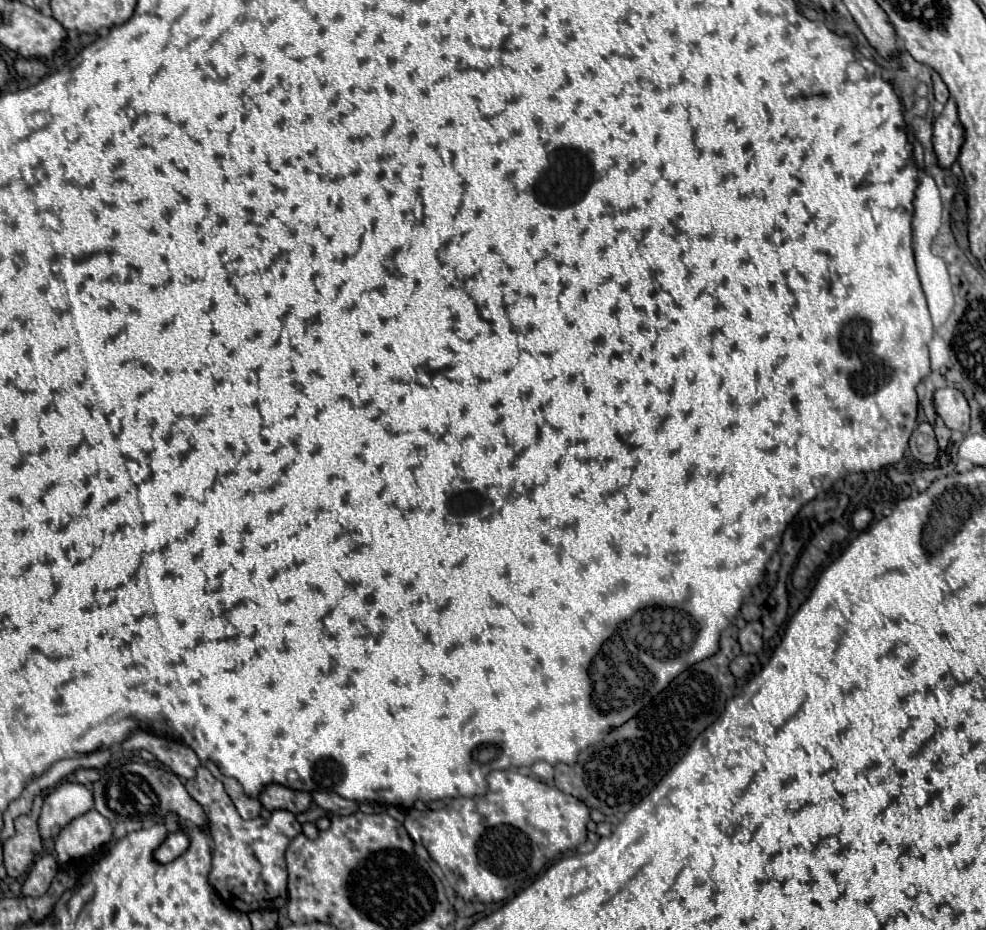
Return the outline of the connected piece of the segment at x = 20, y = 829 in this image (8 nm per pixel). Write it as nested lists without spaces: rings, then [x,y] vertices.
[[[37,799],[33,805],[31,815],[23,815],[15,821],[17,833],[9,837],[3,843],[3,853],[5,853],[5,869],[9,877],[23,877],[29,867],[33,865],[33,857],[43,851],[43,839],[39,835],[37,819],[39,819],[39,805],[41,801]]]

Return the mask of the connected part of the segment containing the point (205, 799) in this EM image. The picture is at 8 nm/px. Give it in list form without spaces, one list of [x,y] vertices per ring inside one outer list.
[[[205,767],[197,769],[195,779],[187,779],[185,789],[203,807],[207,817],[207,831],[213,837],[213,867],[209,873],[209,885],[217,891],[225,905],[237,911],[277,911],[287,903],[287,869],[285,849],[295,835],[301,833],[301,825],[289,811],[273,811],[271,819],[241,819],[223,783],[217,781]]]

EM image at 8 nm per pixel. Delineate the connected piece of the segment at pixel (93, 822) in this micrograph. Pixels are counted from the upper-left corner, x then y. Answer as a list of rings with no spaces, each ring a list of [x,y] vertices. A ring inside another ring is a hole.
[[[89,811],[77,819],[73,819],[57,837],[55,851],[59,863],[69,863],[71,859],[81,859],[91,855],[99,847],[111,841],[113,829],[109,819],[105,819],[99,811]]]

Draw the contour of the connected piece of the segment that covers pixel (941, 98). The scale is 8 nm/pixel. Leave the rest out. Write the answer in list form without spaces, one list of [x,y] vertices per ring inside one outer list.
[[[933,73],[933,95],[935,95],[935,99],[939,101],[939,103],[947,103],[947,99],[949,99],[949,91],[947,91],[947,85],[943,83],[943,79],[937,75],[937,73]]]

